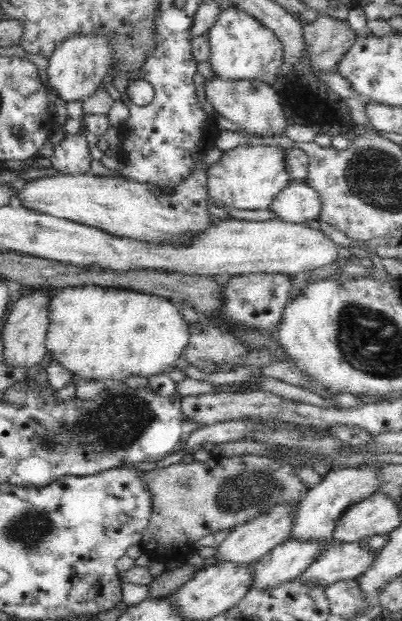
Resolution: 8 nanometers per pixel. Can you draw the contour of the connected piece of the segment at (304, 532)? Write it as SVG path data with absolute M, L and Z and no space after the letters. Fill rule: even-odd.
M342 468L342 470L330 470L327 475L313 488L309 489L306 496L298 503L297 510L291 518L290 532L287 540L293 542L330 542L336 521L341 518L343 512L355 502L370 496L378 486L378 468Z

